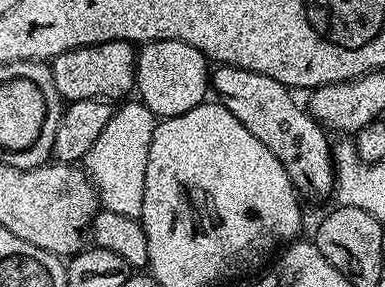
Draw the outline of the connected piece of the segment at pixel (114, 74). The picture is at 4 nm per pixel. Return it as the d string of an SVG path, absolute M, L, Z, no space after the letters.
M106 41L100 45L82 45L79 49L70 49L53 58L50 62L51 74L53 75L53 81L57 83L57 91L64 102L70 103L81 99L89 99L90 97L100 99L119 97L118 99L123 99L130 94L127 92L132 92L135 89L136 56L136 46L129 41Z

